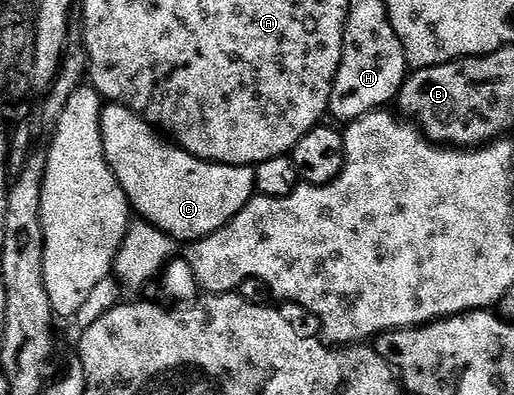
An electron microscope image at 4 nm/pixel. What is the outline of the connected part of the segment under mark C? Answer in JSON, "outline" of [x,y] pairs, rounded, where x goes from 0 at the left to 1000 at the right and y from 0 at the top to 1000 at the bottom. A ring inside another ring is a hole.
{"outline":[[[220,261],[200,263],[195,332],[202,352],[202,392],[210,403],[210,423],[226,443],[233,473],[241,473],[241,494],[253,506],[255,532],[267,547],[270,539],[276,547],[270,552],[282,567],[304,575],[340,615],[375,615],[393,600],[411,600],[496,496],[494,430],[488,420],[418,418],[412,408],[391,408],[372,387],[348,377],[249,271]]]}

